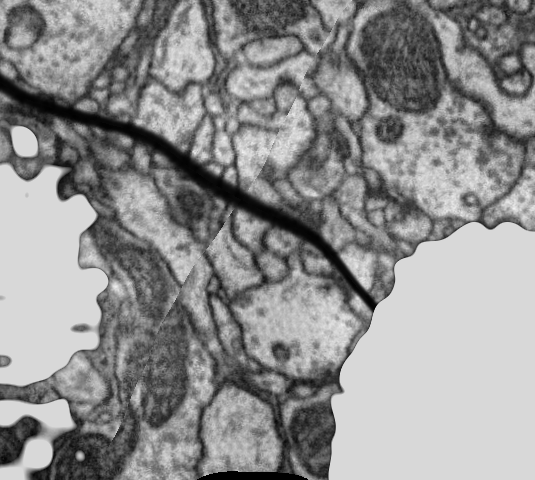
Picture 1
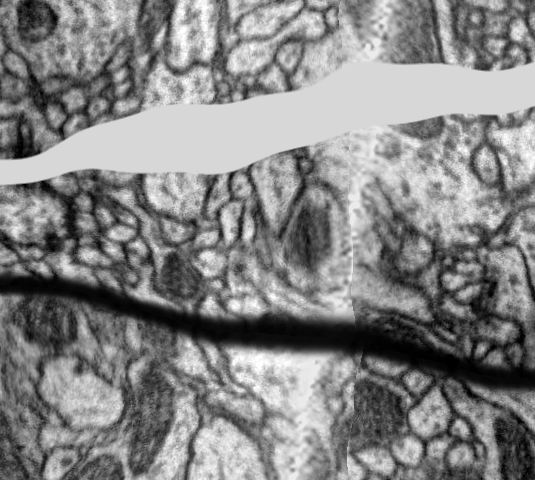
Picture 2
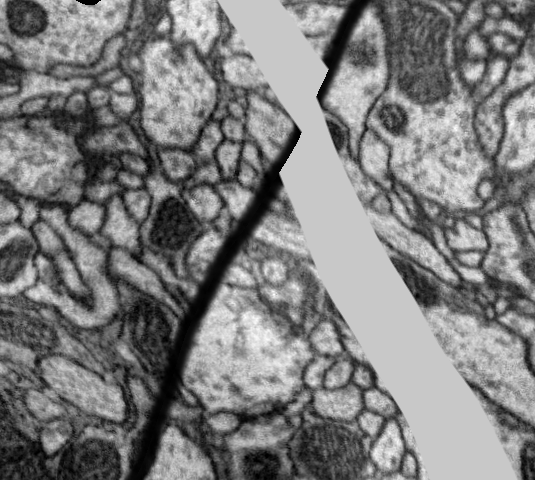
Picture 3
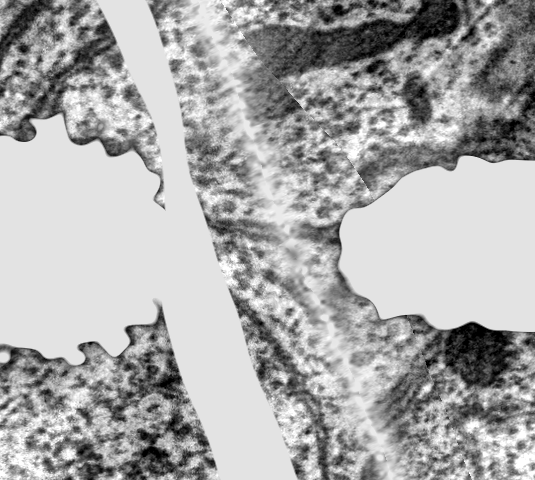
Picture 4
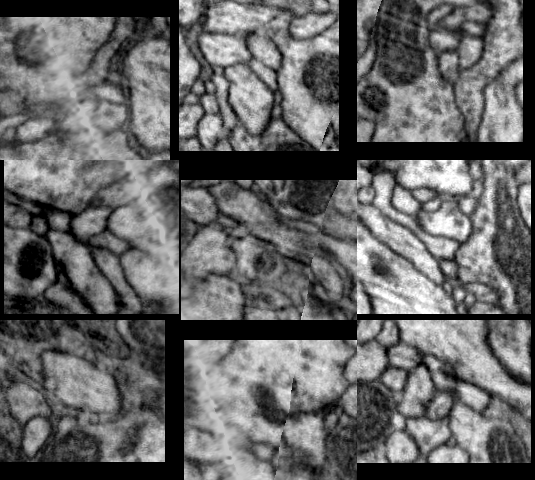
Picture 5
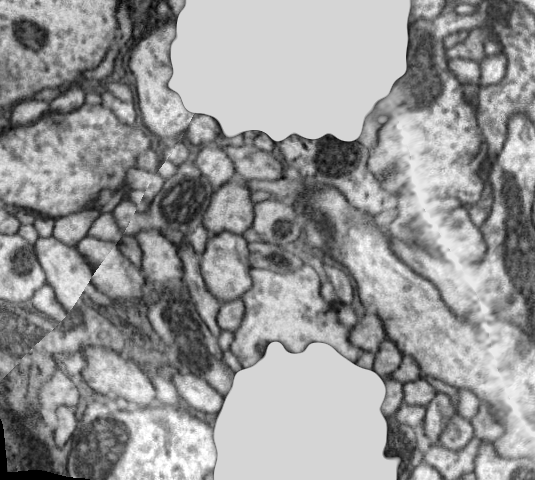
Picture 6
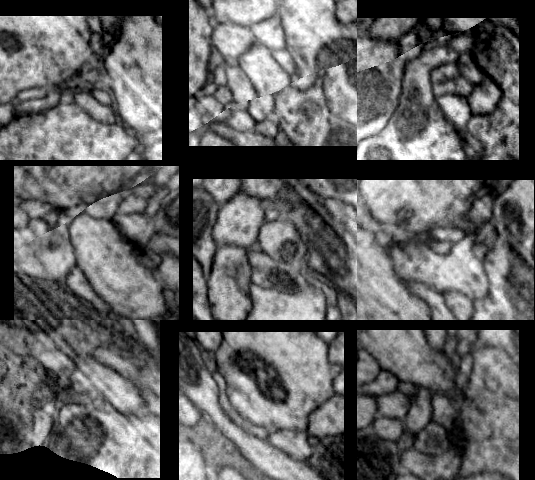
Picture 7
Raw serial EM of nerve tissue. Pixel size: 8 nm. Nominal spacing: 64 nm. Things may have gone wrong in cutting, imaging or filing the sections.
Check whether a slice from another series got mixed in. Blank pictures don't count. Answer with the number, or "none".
4

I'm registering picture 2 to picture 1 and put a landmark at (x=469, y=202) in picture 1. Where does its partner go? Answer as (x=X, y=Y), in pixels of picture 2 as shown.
(x=470, y=232)

